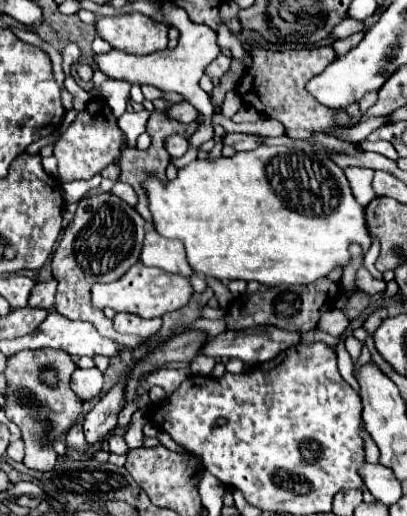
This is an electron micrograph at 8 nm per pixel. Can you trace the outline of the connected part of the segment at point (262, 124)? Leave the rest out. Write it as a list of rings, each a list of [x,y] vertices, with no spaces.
[[[214,112],[213,123],[222,125],[227,133],[258,134],[263,137],[279,137],[286,134],[284,126],[269,117],[261,117],[255,123],[234,123],[231,119],[224,118],[220,112]]]

